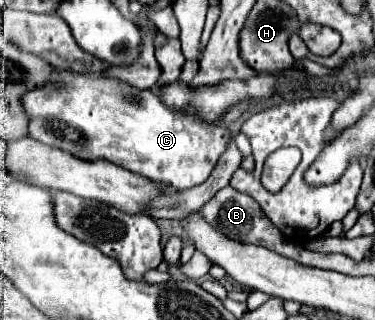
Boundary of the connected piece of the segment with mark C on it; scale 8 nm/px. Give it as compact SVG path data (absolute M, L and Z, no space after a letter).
M60 73L56 79L60 81L54 87L30 91L24 97L26 113L32 117L30 135L84 161L104 159L152 181L168 181L182 191L204 183L232 141L226 127L164 107L152 91L138 91L108 77Z

